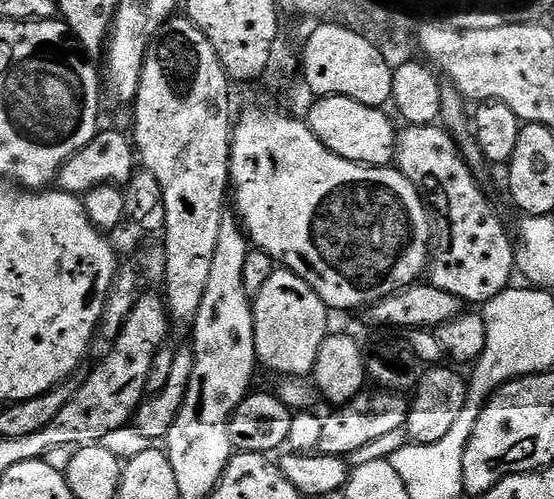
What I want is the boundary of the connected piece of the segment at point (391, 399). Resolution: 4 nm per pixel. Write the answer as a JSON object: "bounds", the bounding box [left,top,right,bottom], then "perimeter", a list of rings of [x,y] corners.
{"bounds":[317,390,410,456],"perimeter":[[[376,390],[374,394],[364,392],[350,403],[333,411],[324,422],[317,449],[328,455],[350,456],[356,452],[405,427],[410,412],[409,399],[398,392]]]}

